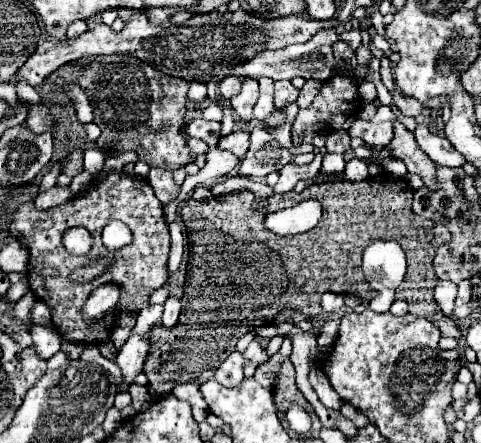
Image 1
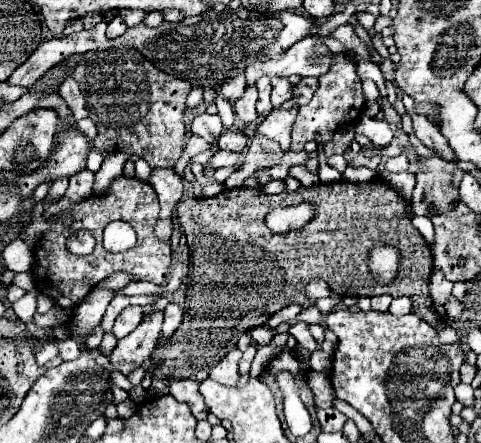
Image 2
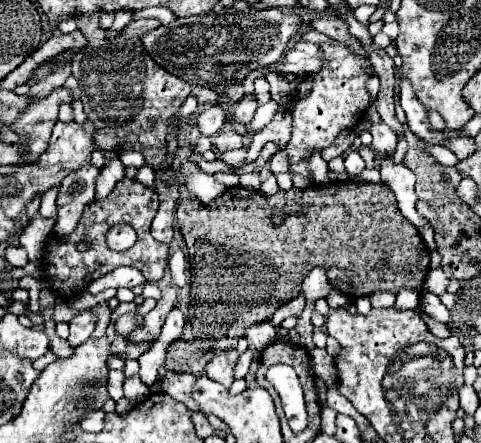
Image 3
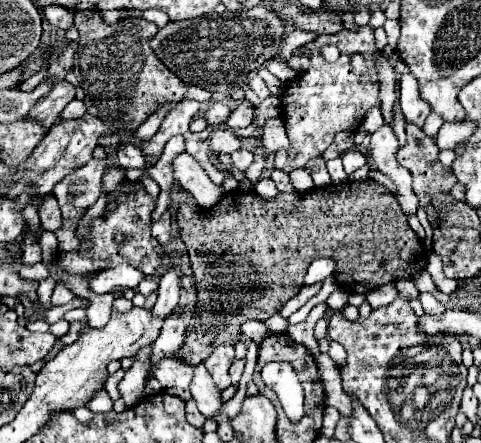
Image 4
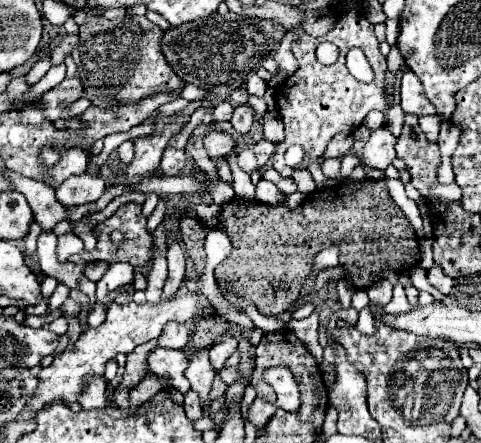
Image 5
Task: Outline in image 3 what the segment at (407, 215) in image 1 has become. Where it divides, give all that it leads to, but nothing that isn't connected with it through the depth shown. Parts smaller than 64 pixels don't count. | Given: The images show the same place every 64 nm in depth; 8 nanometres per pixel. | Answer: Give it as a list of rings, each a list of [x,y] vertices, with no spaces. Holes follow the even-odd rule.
[[[332,182],[326,186],[312,186],[302,192],[280,192],[280,204],[274,196],[262,196],[260,192],[246,190],[240,186],[228,188],[212,204],[198,204],[198,200],[182,200],[176,208],[176,220],[184,242],[188,246],[190,274],[192,274],[192,294],[190,294],[190,312],[182,338],[168,348],[166,364],[160,370],[160,378],[166,370],[192,372],[200,376],[210,358],[222,350],[236,348],[236,340],[242,336],[242,330],[256,322],[266,322],[272,314],[288,300],[300,294],[304,276],[314,266],[326,266],[330,284],[342,294],[370,296],[378,290],[398,292],[402,286],[422,288],[422,276],[428,274],[430,254],[424,246],[422,236],[416,226],[408,222],[392,196],[392,190],[386,184],[372,182]],[[282,214],[284,222],[280,226],[272,224],[272,216]]]

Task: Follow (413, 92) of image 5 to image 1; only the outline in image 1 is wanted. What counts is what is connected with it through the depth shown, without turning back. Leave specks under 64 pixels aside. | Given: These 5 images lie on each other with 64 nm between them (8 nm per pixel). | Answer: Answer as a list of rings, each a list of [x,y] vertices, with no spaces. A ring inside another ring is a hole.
[[[424,122],[416,124],[414,136],[416,136],[416,142],[422,148],[422,152],[428,154],[432,158],[432,162],[436,162],[440,166],[462,166],[464,164],[462,154],[456,152],[444,136],[432,134]]]

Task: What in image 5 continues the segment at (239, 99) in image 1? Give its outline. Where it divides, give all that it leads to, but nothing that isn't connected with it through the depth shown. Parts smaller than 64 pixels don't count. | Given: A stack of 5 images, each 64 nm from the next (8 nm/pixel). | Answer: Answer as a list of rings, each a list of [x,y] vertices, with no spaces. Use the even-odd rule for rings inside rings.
[[[242,104],[242,106],[238,106],[238,108],[234,110],[234,116],[232,116],[232,120],[230,120],[232,128],[234,128],[238,134],[242,134],[242,136],[250,132],[250,128],[252,128],[252,122],[254,122],[254,112],[252,112],[252,108],[250,108],[248,104]]]

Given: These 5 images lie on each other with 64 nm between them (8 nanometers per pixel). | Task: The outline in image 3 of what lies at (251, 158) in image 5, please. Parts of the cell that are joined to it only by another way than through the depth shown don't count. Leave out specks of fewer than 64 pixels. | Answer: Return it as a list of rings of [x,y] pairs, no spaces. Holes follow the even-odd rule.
[[[246,148],[224,152],[224,154],[220,156],[220,160],[224,160],[226,164],[230,164],[230,166],[234,166],[234,168],[240,168],[240,166],[246,162]]]

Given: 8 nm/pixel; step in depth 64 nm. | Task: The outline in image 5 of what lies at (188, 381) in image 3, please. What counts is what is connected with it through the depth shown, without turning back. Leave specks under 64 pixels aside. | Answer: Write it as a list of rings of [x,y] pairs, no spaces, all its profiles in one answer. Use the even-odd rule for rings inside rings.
[[[158,346],[148,354],[148,366],[150,366],[150,372],[168,380],[168,384],[174,386],[176,390],[180,390],[182,394],[186,394],[190,390],[190,384],[184,376],[188,358],[184,356],[182,350],[168,350],[168,348]]]

